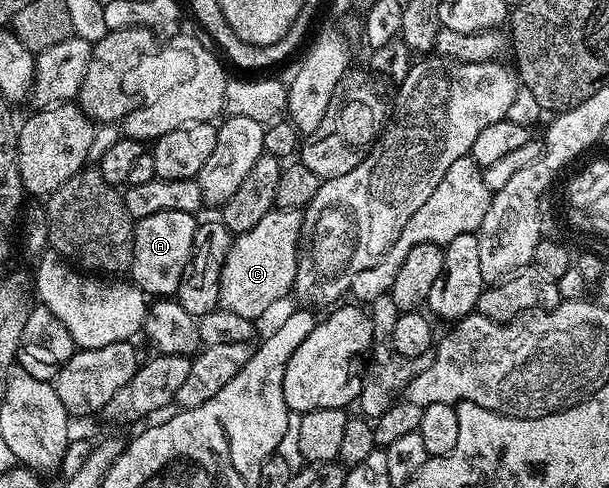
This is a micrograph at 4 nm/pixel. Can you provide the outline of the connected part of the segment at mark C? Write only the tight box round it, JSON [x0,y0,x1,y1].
[218,209,302,320]

